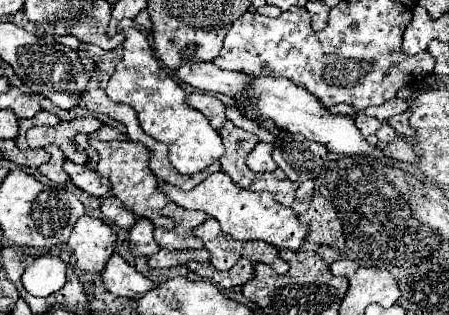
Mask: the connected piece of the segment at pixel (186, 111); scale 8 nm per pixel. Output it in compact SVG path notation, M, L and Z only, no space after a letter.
M135 27L125 29L123 35L123 57L117 63L115 73L111 75L105 89L107 97L115 103L131 105L137 111L141 129L169 147L169 161L181 175L197 173L209 167L225 151L219 133L211 127L209 119L203 113L187 105L185 91L163 71L157 57L153 55L147 37Z

